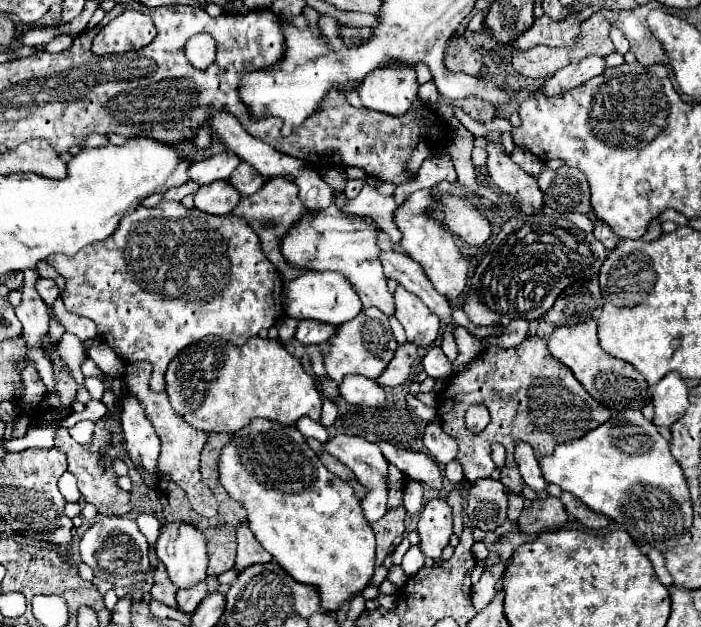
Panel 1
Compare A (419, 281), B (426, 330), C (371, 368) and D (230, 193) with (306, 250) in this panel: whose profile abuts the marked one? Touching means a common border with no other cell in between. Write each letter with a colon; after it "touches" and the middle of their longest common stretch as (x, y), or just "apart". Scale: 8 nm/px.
A: touches (381, 266)
B: touches (393, 304)
C: touches (378, 308)
D: apart

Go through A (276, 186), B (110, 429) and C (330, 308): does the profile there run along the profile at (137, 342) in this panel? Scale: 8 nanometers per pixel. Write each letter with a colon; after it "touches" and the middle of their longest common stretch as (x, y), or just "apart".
A: touches (260, 245)
B: apart
C: touches (282, 298)

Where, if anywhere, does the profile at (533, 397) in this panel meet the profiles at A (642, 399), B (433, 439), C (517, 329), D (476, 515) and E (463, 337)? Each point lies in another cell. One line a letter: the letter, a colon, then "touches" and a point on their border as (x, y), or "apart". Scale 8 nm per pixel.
A: touches (577, 379)
B: touches (451, 437)
C: touches (505, 347)
D: touches (480, 479)
E: touches (469, 362)

